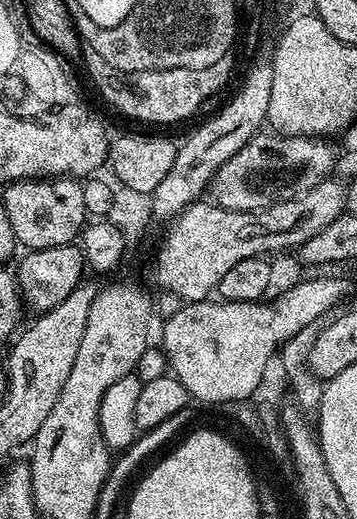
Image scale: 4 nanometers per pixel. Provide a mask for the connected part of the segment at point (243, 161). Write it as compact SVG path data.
M261 130L213 176L211 193L216 207L252 214L296 200L319 182L330 179L339 152L329 143L319 136L282 136Z

